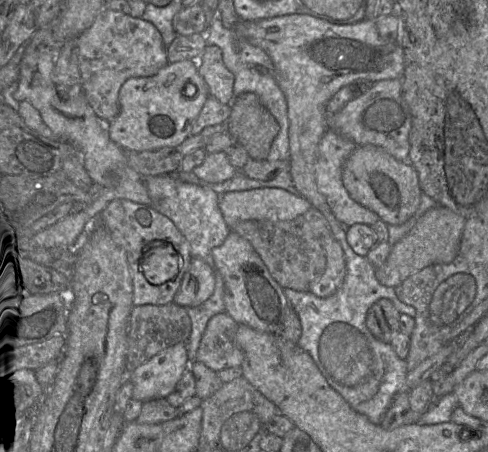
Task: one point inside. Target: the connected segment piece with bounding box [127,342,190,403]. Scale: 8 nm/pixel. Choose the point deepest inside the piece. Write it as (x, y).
(156, 378)

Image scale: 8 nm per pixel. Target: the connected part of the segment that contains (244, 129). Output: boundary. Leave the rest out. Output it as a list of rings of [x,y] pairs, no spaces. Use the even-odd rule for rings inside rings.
[[[251,92],[235,98],[230,108],[226,132],[246,150],[250,159],[266,160],[272,142],[279,133],[274,116]]]

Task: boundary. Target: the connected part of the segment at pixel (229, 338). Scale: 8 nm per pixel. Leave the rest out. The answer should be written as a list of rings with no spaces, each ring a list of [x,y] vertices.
[[[225,312],[213,316],[206,325],[195,360],[215,372],[239,367],[244,355],[233,339],[237,325]]]

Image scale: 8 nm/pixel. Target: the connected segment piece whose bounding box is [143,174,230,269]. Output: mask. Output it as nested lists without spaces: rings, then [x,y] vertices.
[[[175,174],[146,177],[143,181],[151,199],[149,207],[166,216],[175,225],[189,243],[192,258],[199,258],[214,269],[211,251],[220,246],[230,232],[219,209],[221,195],[210,188],[183,182]]]

